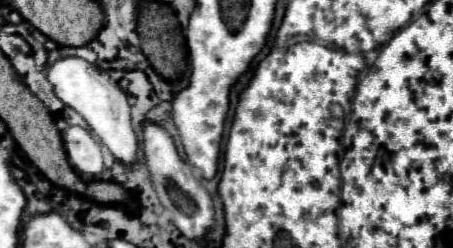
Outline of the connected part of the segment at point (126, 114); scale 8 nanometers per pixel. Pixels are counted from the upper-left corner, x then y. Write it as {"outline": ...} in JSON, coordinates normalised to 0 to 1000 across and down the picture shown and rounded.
{"outline":[[[146,230],[128,254],[115,254],[106,270],[106,319],[119,343],[119,375],[128,399],[137,399],[146,423],[155,423],[168,456],[177,456],[203,544],[243,601],[243,617],[269,657],[269,665],[291,665],[300,649],[305,617],[305,552],[291,512],[291,464],[287,464],[287,423],[274,383],[274,367],[260,351],[256,327],[238,310],[234,286],[221,286],[216,270],[199,262],[185,238],[172,230]]]}

